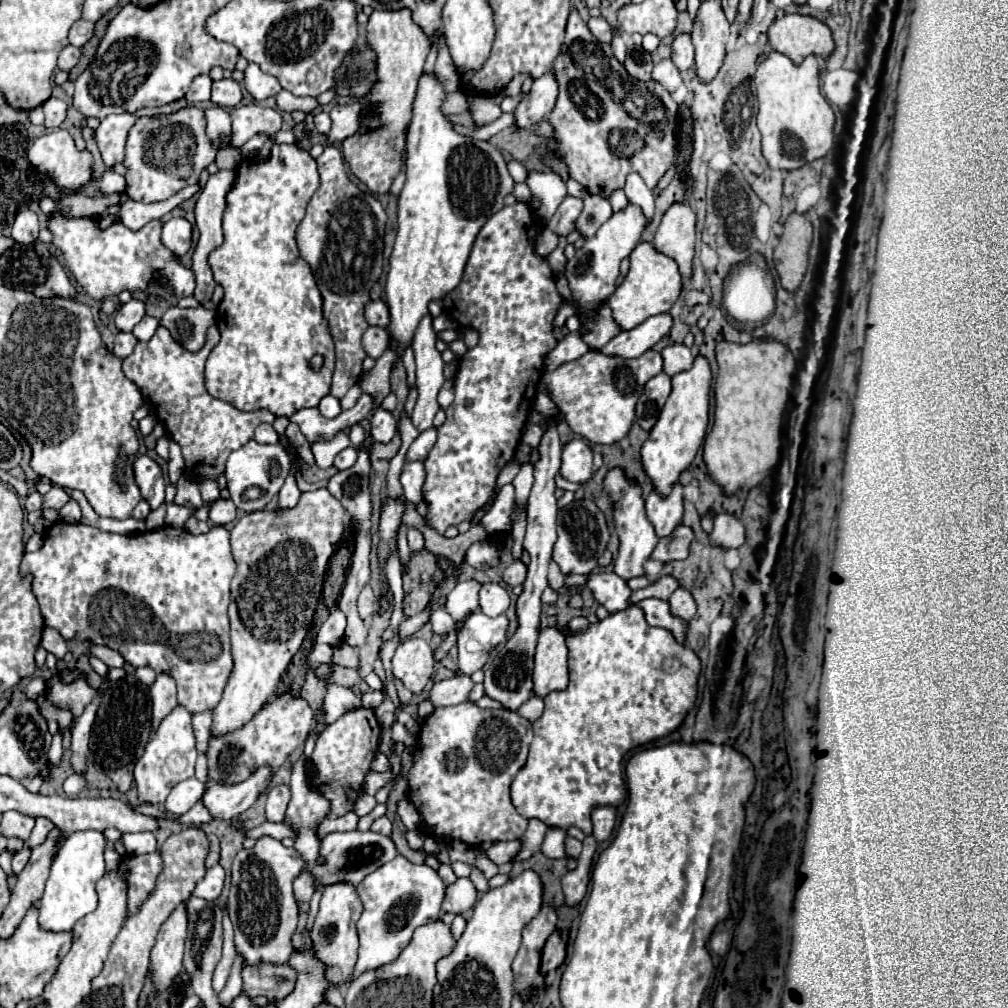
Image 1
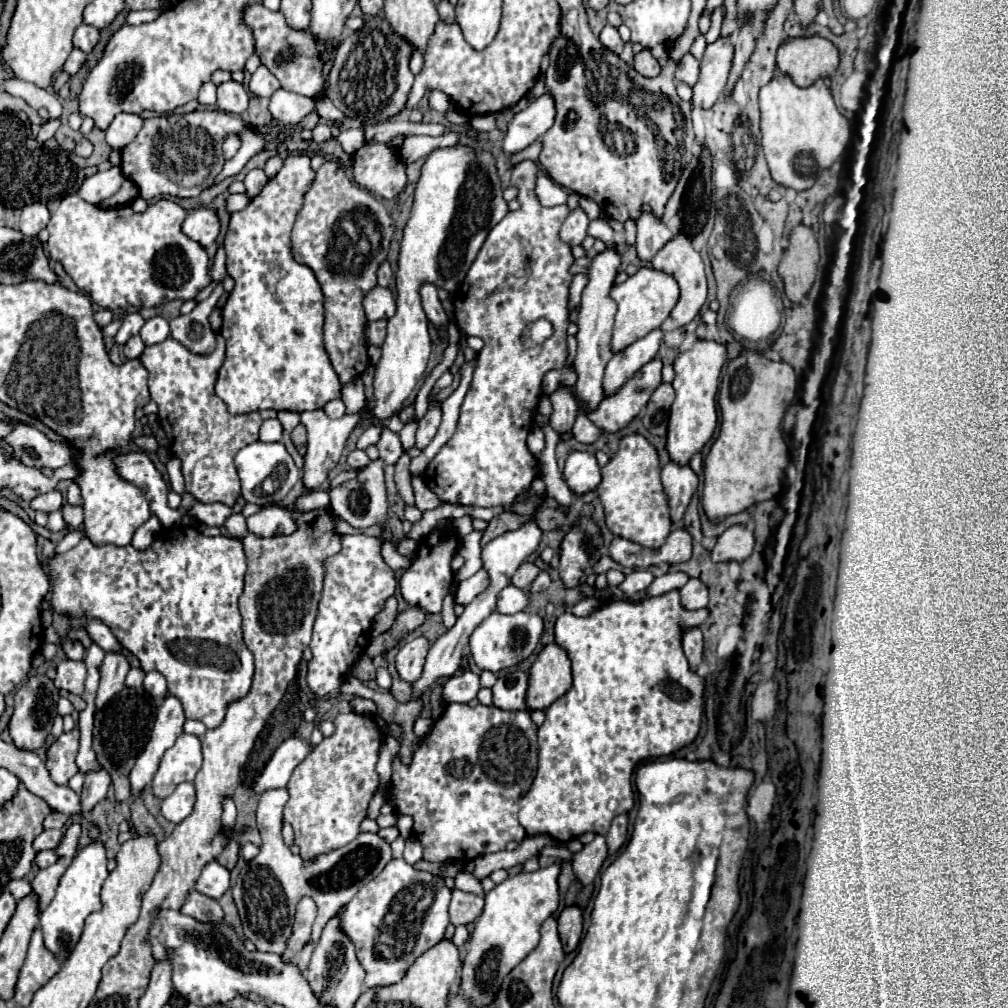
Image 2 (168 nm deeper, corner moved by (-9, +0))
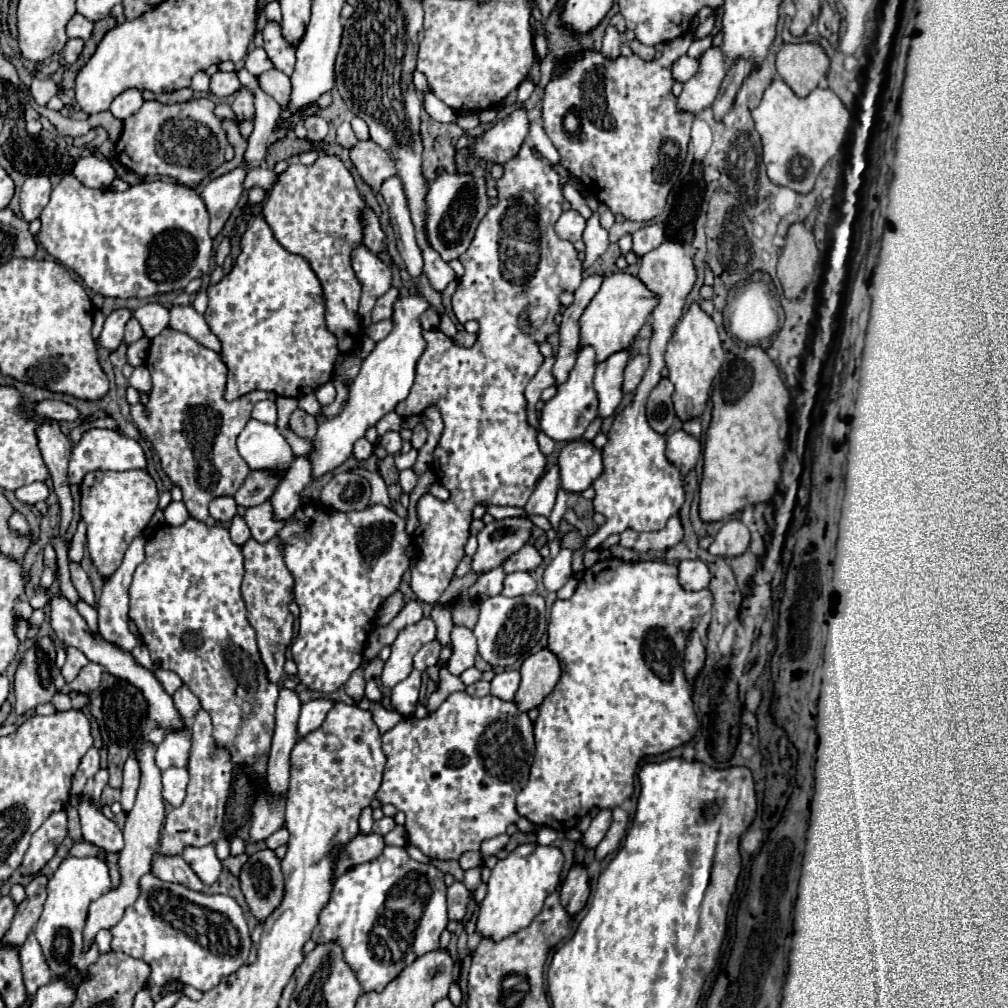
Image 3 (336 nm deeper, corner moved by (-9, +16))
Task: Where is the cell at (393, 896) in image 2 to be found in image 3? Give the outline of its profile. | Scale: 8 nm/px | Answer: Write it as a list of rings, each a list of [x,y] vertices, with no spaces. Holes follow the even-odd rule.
[[[386,846],[376,860],[336,878],[312,940],[336,940],[344,948],[344,960],[358,974],[362,988],[370,992],[384,988],[416,956],[438,948],[438,938],[446,924],[444,872],[432,864],[412,860],[404,848]]]

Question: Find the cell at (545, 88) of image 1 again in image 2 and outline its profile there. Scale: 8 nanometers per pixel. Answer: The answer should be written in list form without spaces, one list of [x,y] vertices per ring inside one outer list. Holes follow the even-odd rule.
[[[550,94],[536,98],[530,106],[520,110],[508,124],[502,140],[504,154],[516,154],[536,142],[554,124],[554,100]]]

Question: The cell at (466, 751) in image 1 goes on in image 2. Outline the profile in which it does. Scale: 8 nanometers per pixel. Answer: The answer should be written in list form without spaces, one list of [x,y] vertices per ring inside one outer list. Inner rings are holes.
[[[448,704],[448,708],[442,712],[442,716],[434,722],[434,728],[432,732],[426,736],[426,746],[424,742],[416,748],[416,752],[412,754],[412,760],[410,764],[404,764],[400,760],[400,756],[396,756],[392,760],[392,784],[390,784],[390,794],[388,794],[388,804],[392,806],[392,810],[400,816],[408,814],[414,818],[414,834],[418,838],[418,842],[422,844],[424,848],[424,860],[428,862],[470,862],[474,860],[476,856],[482,856],[482,854],[490,854],[490,852],[500,852],[506,848],[508,842],[516,840],[516,842],[522,842],[526,838],[526,832],[524,828],[520,826],[518,822],[518,800],[528,792],[534,776],[536,776],[536,768],[538,768],[538,744],[536,744],[536,726],[534,722],[530,720],[530,714],[526,710],[518,710],[518,712],[506,712],[506,710],[500,710],[496,706],[474,706],[470,708],[468,704]]]

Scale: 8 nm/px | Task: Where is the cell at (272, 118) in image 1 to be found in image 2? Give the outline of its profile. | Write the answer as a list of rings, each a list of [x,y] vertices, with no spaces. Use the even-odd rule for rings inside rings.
[[[196,110],[190,114],[172,114],[160,118],[144,120],[138,136],[122,150],[122,174],[138,186],[144,200],[156,196],[178,196],[192,198],[202,190],[210,188],[216,176],[224,168],[222,142],[228,134],[238,134],[246,122],[236,114],[226,114],[222,110]],[[200,172],[200,184],[198,184]],[[194,178],[196,184],[186,182]]]

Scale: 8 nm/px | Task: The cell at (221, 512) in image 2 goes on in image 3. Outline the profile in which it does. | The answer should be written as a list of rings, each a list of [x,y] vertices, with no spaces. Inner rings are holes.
[[[218,496],[210,502],[210,516],[218,522],[228,522],[236,514],[236,502],[232,496]]]

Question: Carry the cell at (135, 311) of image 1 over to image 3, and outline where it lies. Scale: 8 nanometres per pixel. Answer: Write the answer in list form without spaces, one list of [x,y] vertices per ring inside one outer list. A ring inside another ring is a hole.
[[[130,308],[114,310],[104,322],[104,330],[100,334],[100,344],[106,346],[108,350],[116,350],[124,338],[124,326],[132,316],[134,316],[134,310],[130,310]]]

